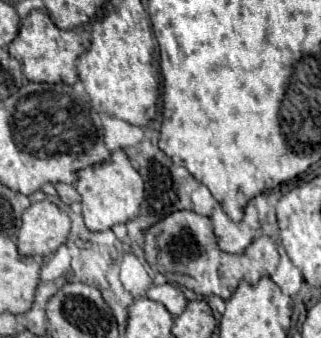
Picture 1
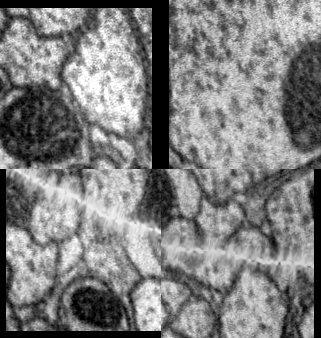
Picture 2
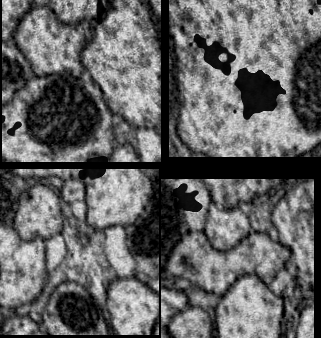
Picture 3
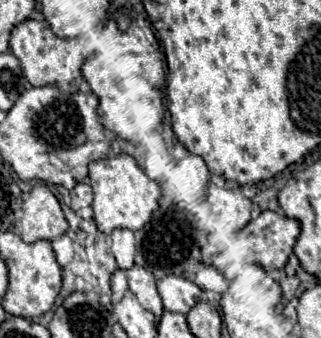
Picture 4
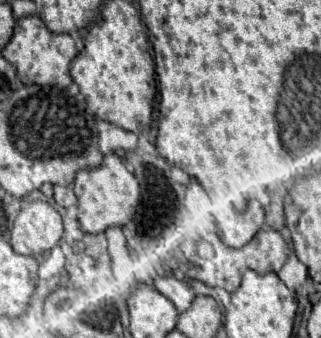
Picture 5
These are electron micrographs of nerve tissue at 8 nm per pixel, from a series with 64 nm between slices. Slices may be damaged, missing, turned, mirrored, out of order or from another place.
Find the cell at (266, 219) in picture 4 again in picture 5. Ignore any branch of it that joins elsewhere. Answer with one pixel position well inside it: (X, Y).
(195, 234)

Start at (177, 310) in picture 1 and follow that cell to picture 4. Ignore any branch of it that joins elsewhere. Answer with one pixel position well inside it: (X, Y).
(179, 295)

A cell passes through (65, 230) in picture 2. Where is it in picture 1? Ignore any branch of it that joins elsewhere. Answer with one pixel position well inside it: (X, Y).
(45, 228)

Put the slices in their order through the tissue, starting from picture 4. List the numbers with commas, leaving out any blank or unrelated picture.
4, 3, 2, 5, 1

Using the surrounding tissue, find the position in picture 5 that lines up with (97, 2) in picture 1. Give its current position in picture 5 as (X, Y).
(91, 5)

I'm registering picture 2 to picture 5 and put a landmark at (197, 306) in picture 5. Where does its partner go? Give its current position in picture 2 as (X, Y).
(190, 310)

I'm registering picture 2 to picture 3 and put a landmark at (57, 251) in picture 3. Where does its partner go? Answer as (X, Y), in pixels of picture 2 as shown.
(72, 249)

